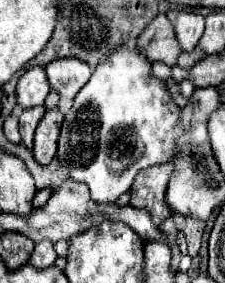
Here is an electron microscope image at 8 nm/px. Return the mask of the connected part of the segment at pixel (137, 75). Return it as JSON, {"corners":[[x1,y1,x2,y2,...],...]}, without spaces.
{"corners":[[119,47,103,63,97,65,87,85,77,93,73,107,65,115,57,159,67,165,69,177,87,183,91,199,97,203,113,203,131,189,135,175,141,169,161,165,173,159,177,149,177,139,183,133,181,109,175,105,165,83,151,73,151,63,141,49]]}

